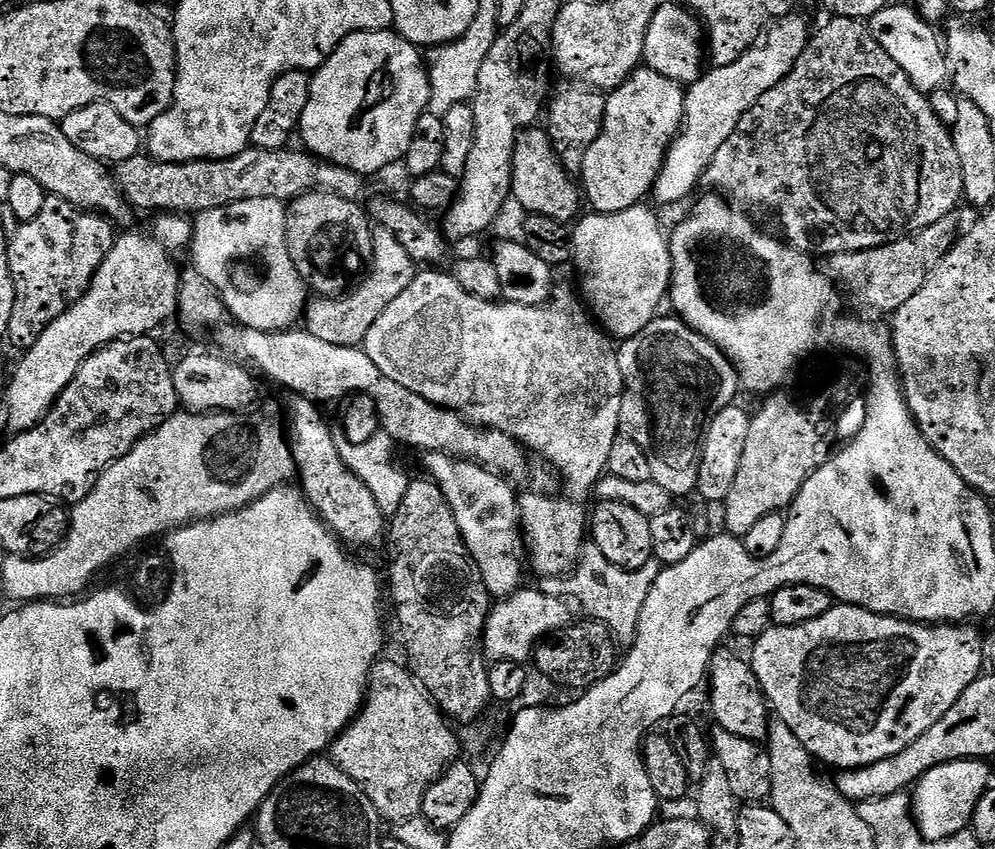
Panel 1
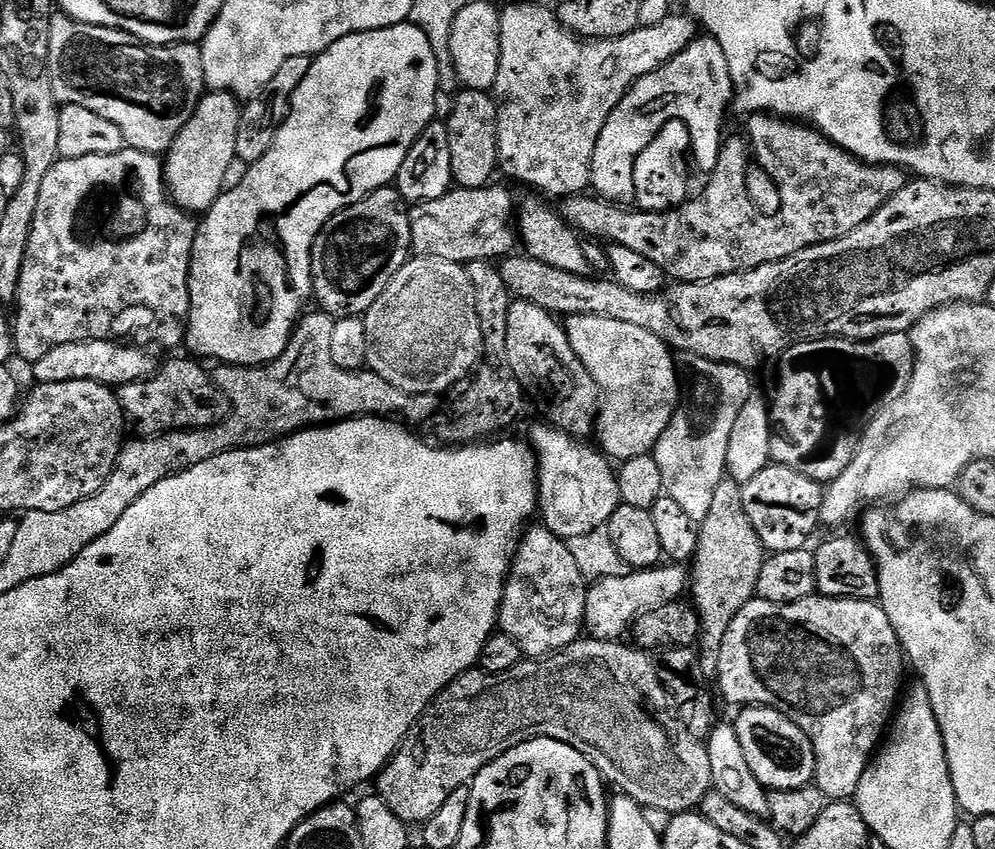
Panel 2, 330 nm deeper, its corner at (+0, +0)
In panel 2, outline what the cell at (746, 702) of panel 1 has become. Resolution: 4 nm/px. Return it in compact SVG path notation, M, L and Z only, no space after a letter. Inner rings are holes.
M761 704L744 706L734 719L734 727L738 734L738 742L742 746L742 754L746 754L746 763L750 766L750 774L758 778L765 790L798 790L809 787L816 779L816 755L814 746L807 734L786 714Z

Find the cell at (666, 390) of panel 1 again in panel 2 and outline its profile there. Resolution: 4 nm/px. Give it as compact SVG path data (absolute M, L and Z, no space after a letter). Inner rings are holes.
M689 355L683 360L682 384L686 389L686 403L677 411L662 438L658 438L654 455L662 474L664 495L674 498L674 502L678 502L683 512L699 526L713 504L714 490L726 479L724 467L730 430L734 430L738 410L746 406L746 398L754 391L754 384L748 377L751 375L736 364L719 364Z

